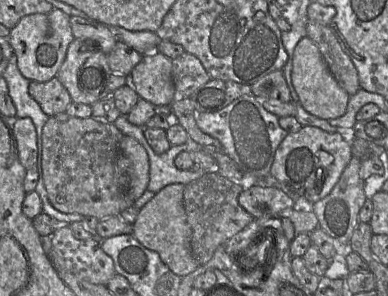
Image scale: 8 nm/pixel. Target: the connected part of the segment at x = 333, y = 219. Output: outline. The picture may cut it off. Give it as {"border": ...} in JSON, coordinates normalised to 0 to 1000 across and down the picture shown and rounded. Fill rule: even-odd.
{"border":[[[910,527],[853,649],[827,676],[802,689],[802,706],[820,736],[822,770],[863,811],[866,858],[892,865],[910,851],[902,811],[912,774],[928,750],[925,713],[943,672],[938,608],[928,598],[928,551],[920,530]]]}

